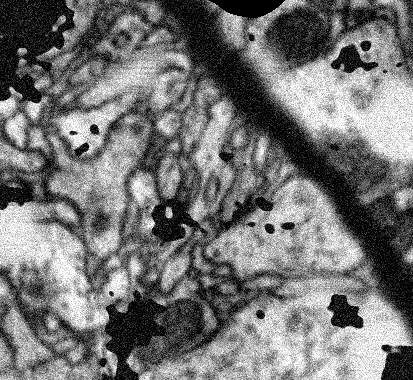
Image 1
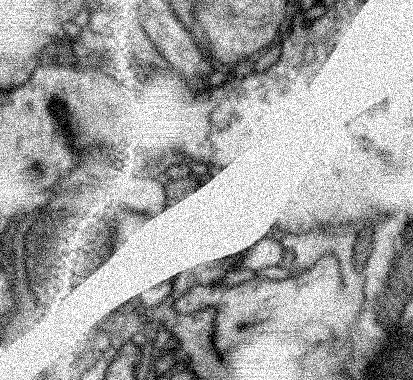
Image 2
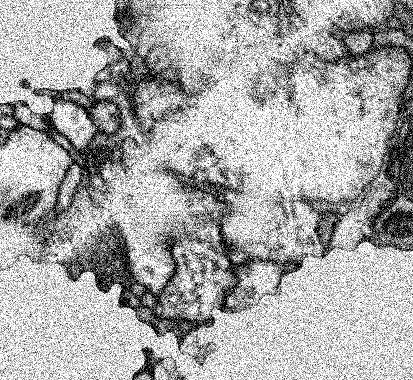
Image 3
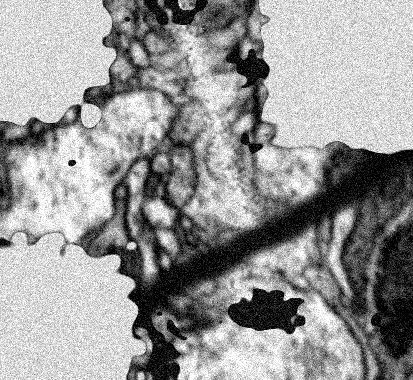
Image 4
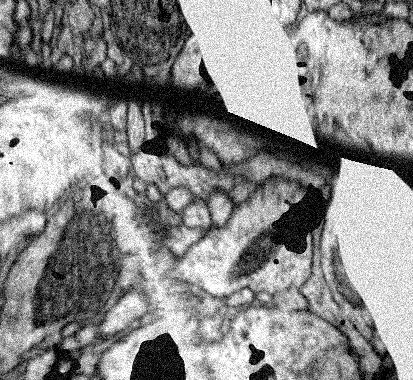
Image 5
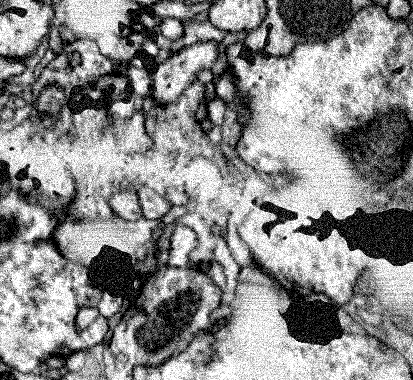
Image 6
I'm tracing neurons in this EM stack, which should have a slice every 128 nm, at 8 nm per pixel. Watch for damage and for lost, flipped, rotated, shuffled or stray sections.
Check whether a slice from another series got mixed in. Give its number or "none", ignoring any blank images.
none

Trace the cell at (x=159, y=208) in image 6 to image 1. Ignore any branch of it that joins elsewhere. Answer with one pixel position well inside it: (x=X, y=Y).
(x=169, y=183)

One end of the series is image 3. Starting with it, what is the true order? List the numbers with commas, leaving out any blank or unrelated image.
3, 2, 5, 4, 1, 6

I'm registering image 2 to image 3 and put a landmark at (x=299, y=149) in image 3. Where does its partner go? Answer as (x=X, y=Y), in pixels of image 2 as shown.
(x=328, y=170)

